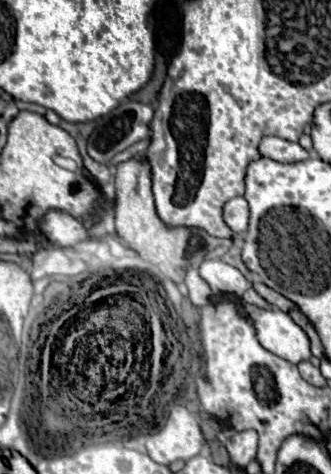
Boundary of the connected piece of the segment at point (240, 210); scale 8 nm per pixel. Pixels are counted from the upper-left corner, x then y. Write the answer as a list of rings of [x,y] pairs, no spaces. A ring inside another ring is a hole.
[[[244,196],[232,198],[224,206],[224,222],[236,232],[242,234],[248,230],[248,202]]]

